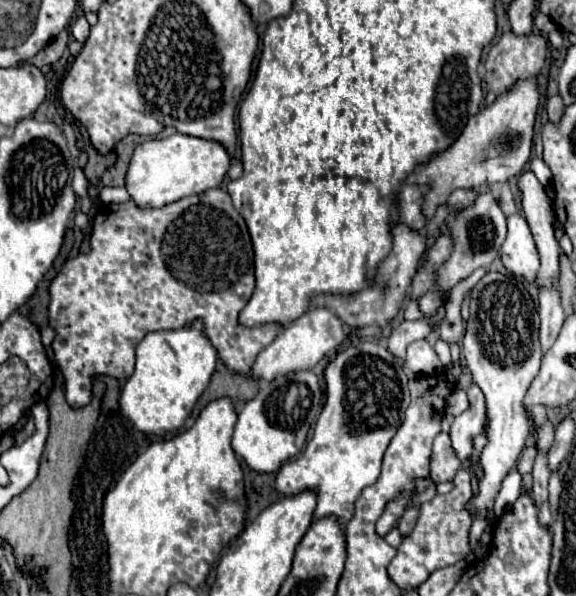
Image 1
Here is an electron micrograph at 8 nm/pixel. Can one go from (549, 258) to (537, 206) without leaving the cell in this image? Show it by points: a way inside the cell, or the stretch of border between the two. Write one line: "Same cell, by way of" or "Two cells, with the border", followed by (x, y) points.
Same cell, by way of (544, 232)

